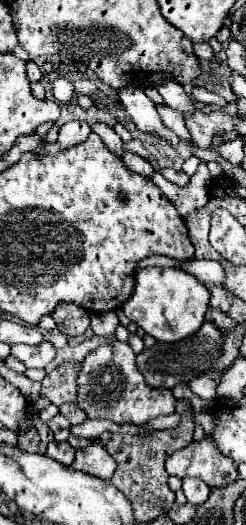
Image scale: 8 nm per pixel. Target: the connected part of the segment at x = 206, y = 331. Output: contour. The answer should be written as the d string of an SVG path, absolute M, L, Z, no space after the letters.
M206 320L200 326L200 330L196 334L192 334L190 338L186 338L186 340L172 342L172 344L156 342L152 348L148 348L142 354L138 354L136 366L138 366L138 370L142 372L142 376L146 378L146 382L150 386L172 390L178 384L188 384L192 378L210 374L212 366L220 358L220 346L222 344L224 344L224 332L214 322Z

